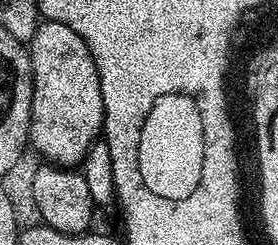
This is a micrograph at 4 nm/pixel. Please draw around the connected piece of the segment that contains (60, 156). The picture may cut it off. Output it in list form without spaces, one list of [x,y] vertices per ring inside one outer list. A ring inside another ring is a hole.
[[[43,20],[29,42],[31,58],[31,131],[29,144],[44,161],[79,166],[103,131],[103,99],[89,46],[61,22]]]

